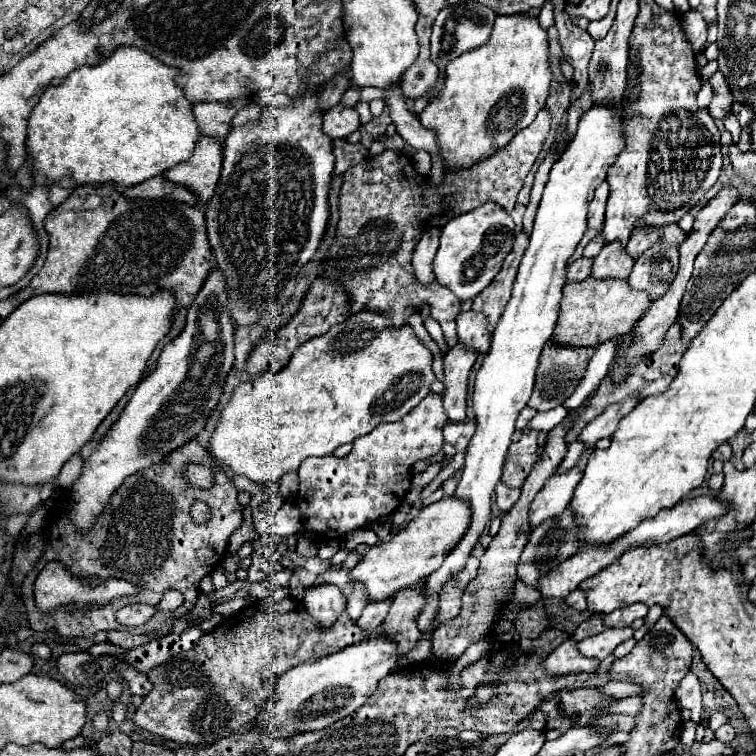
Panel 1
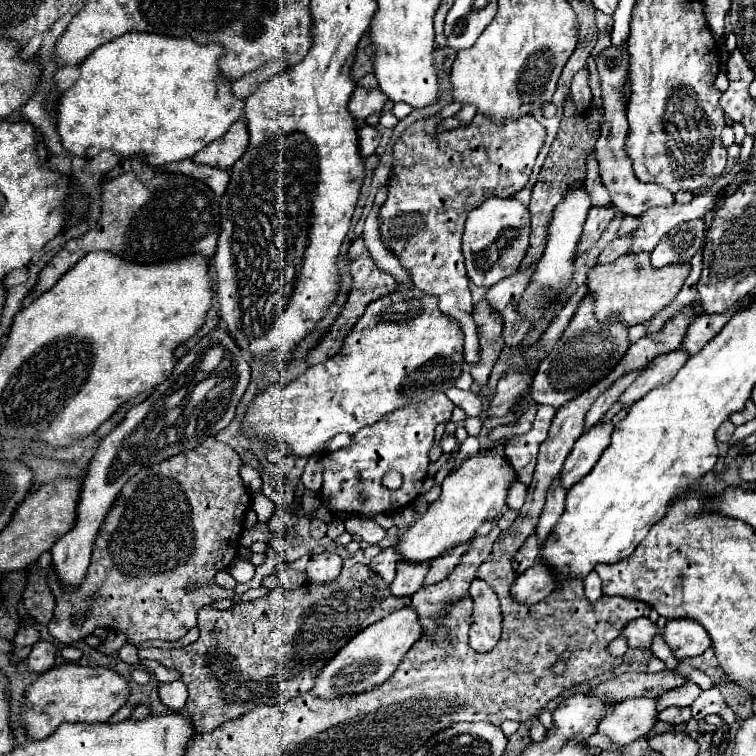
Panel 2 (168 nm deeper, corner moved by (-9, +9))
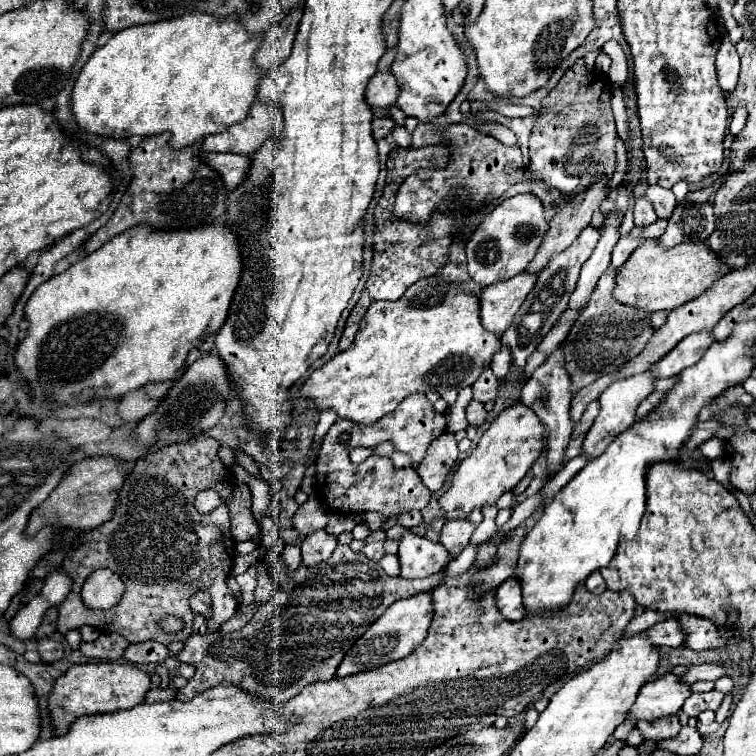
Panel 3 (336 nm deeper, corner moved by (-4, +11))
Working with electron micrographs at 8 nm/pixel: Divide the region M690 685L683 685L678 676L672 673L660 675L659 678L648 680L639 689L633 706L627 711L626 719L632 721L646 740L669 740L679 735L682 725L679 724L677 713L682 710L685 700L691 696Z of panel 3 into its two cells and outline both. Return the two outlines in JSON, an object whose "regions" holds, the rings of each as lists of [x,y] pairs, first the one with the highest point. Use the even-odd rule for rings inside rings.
{"regions":[[[[675,674],[651,678],[639,689],[635,703],[627,711],[626,719],[636,724],[677,714],[691,694],[690,685],[680,683]]],[[[677,714],[663,716],[663,719],[653,721],[640,721],[635,724],[635,727],[641,733],[641,736],[646,740],[669,740],[676,738],[679,735],[682,725],[679,724]]]]}

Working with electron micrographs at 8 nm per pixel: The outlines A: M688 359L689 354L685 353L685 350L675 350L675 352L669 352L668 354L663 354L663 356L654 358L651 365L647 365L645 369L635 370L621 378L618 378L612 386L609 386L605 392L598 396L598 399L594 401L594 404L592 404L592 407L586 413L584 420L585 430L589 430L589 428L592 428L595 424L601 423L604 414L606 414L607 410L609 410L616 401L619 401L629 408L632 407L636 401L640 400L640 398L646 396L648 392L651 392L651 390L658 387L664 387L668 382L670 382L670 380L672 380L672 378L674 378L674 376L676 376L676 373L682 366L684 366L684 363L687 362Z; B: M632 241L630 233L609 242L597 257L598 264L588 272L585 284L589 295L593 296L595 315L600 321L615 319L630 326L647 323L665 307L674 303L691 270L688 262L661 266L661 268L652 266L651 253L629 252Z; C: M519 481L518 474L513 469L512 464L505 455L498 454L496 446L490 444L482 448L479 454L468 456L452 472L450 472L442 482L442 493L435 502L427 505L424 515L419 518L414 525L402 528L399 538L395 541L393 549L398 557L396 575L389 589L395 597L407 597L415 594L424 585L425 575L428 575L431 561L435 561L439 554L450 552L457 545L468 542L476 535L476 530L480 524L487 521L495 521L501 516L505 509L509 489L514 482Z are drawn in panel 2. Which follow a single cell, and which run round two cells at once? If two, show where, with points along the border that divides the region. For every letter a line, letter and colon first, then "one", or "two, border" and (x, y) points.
A: two, border (643, 369), (619, 396), (619, 400)
B: two, border (629, 252), (620, 255), (610, 263), (597, 265)
C: two, border (399, 559), (406, 560), (409, 563), (430, 562)

